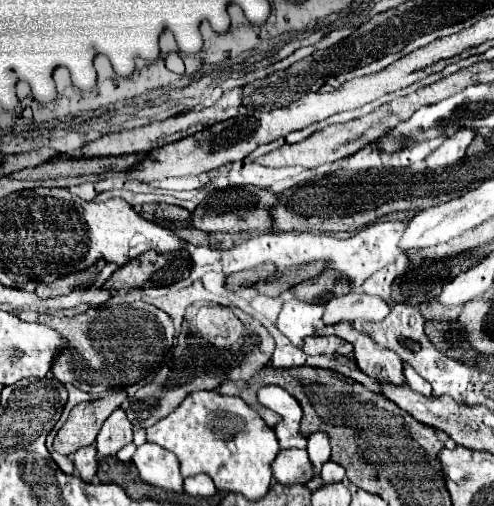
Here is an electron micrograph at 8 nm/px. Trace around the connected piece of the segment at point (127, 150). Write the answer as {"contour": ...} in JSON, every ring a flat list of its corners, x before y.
{"contour":[[236,89,236,91,228,91,224,93,212,107,204,109,204,111,190,111,190,113,182,113,182,115,176,115,176,117,170,117,166,121,152,121,150,125,146,127,138,127,138,129,128,129,128,131,118,131,118,133,110,133,110,135,104,135,92,143,86,143,82,147,82,157,84,159,92,159,92,157,120,157,120,155,134,155,134,153,148,153,152,149,158,149,158,147,164,147,168,143,174,143,182,137,188,137,188,135,194,135,196,131,202,131,218,121,224,121,228,117,234,117,238,113,238,107,240,107,240,91,242,89]]}

